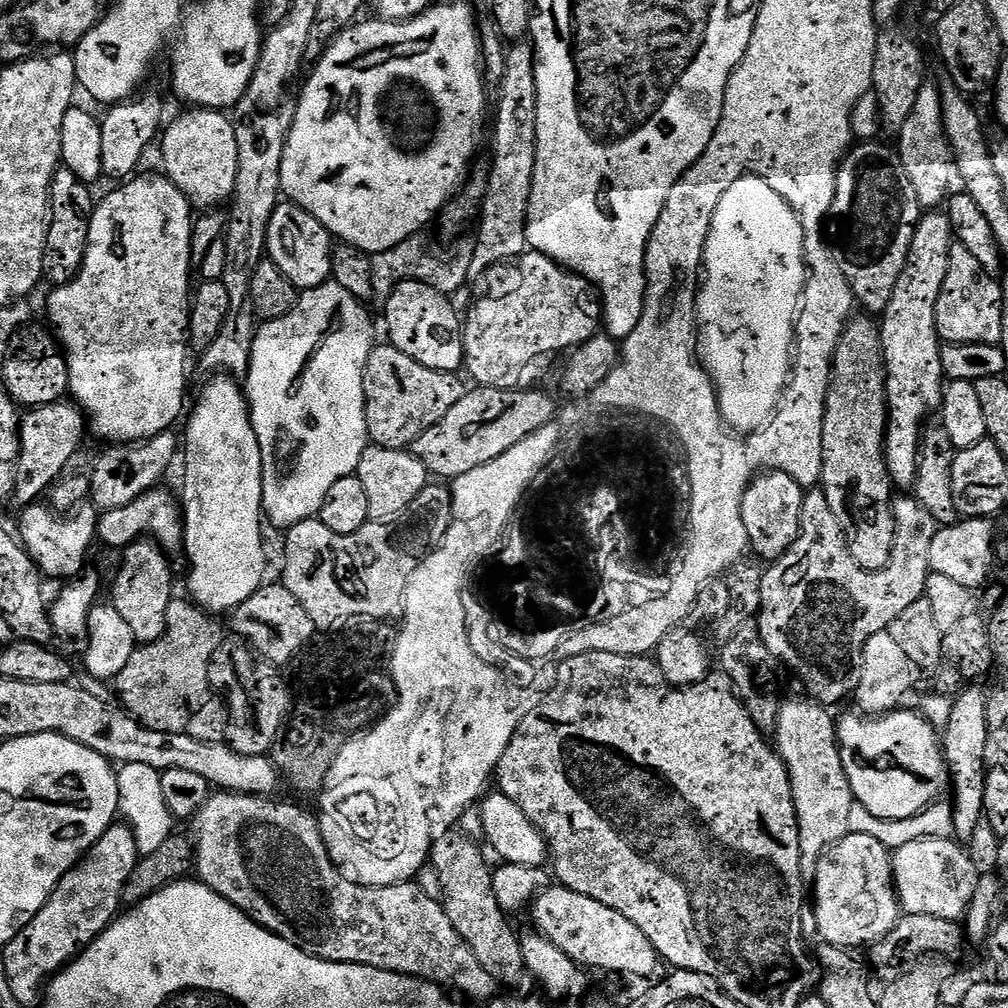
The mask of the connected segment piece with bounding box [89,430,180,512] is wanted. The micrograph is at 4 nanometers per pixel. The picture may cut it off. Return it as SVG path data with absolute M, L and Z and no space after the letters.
M173 431L163 432L155 438L137 442L133 445L113 445L97 462L93 472L90 472L91 503L102 512L110 509L121 509L129 505L142 493L157 487L160 478L167 472L175 456L177 459L180 448L179 437Z

